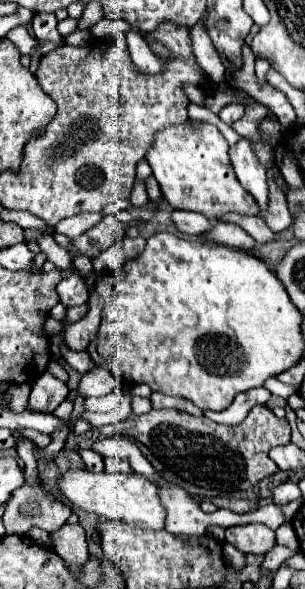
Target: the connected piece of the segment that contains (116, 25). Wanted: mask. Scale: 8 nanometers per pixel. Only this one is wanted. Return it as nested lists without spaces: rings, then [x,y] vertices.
[[[101,19],[89,27],[89,33],[95,35],[97,39],[107,39],[119,31],[125,31],[125,23],[123,21],[111,21],[111,19]]]

